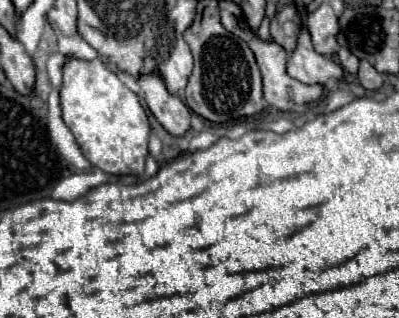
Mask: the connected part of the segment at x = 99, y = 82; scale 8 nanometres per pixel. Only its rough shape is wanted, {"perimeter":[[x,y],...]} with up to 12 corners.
{"perimeter":[[71,58],[61,108],[99,170],[141,176],[149,120],[101,60]]}

